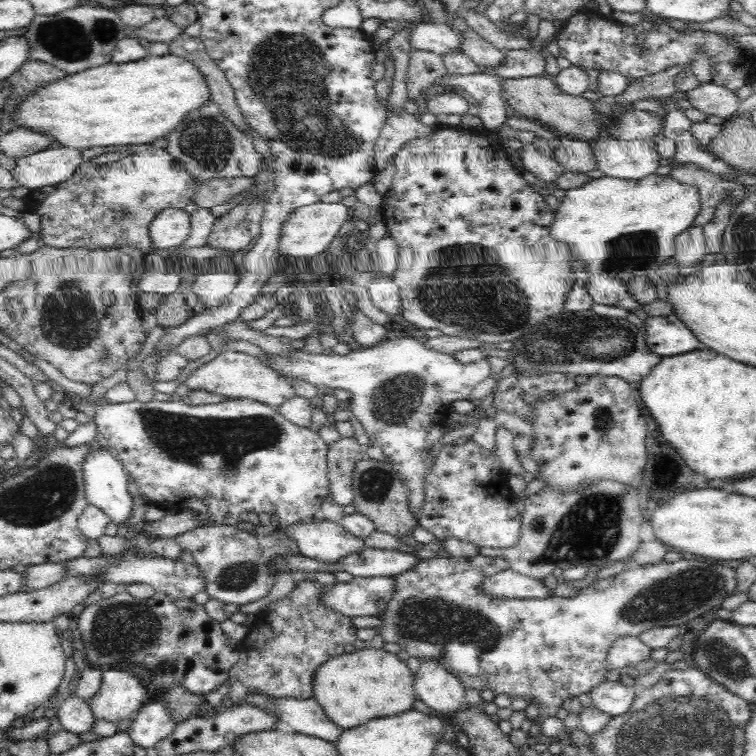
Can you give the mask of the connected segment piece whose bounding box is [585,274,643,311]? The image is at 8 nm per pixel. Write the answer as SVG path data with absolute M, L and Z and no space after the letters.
M591 274L585 286L593 303L618 306L629 311L642 309L643 304L630 295L625 282L614 280L610 275Z

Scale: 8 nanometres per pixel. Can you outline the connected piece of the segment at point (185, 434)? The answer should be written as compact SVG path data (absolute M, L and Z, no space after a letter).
M231 398L218 404L186 404L183 401L157 401L151 400L147 403L134 399L132 402L112 404L106 401L96 404L94 418L98 424L98 433L108 440L114 448L115 456L123 465L126 475L130 475L140 493L150 501L152 505L162 506L166 512L174 512L182 509L190 509L198 513L200 526L224 524L234 526L240 520L240 512L254 511L256 514L267 512L270 515L279 516L279 525L290 526L296 522L307 520L312 517L321 516L321 507L324 504L326 495L329 494L329 481L327 477L327 445L320 439L318 433L310 428L300 428L285 420L280 412L274 407L262 404L256 400L246 398Z

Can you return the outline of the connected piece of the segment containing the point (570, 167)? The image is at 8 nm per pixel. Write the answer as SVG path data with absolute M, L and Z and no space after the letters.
M558 136L558 146L547 153L554 155L552 159L558 161L567 171L587 173L598 169L594 151L587 141Z

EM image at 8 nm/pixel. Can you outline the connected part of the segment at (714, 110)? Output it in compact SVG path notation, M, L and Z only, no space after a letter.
M712 81L701 83L690 90L687 95L691 107L704 112L706 116L720 116L729 119L740 104L738 95L724 86L713 84Z

